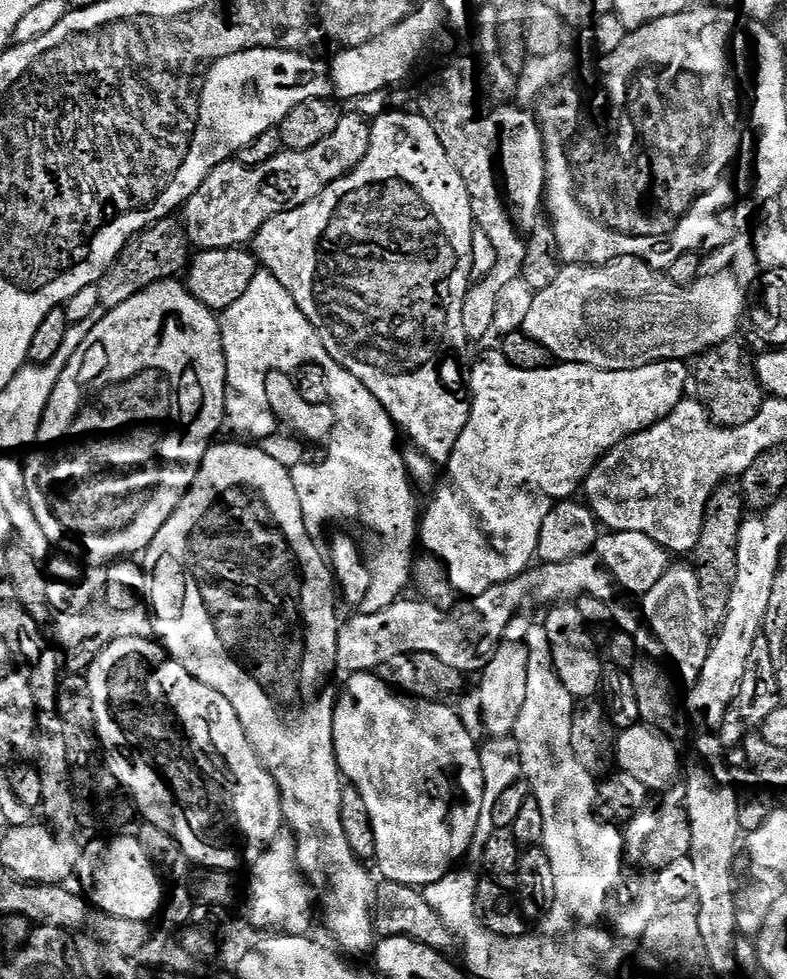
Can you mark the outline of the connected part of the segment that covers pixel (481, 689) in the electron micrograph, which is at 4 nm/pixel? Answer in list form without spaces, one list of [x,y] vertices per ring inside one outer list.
[[[526,612],[517,613],[506,626],[494,656],[479,675],[480,682],[476,695],[482,702],[484,728],[489,737],[513,735],[517,718],[524,707],[529,652],[527,639],[532,627],[534,627],[534,620],[531,620]]]

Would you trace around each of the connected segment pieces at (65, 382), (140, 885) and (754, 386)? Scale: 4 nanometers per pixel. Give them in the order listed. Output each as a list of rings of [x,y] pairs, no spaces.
[[[173,278],[171,280],[159,280],[158,283],[152,284],[146,290],[142,290],[138,294],[134,294],[126,302],[122,302],[122,306],[117,308],[109,308],[103,314],[104,317],[97,322],[93,328],[89,327],[85,334],[85,340],[80,344],[78,349],[74,350],[74,354],[69,358],[68,364],[62,370],[60,377],[57,380],[57,384],[54,386],[54,390],[50,394],[50,400],[44,410],[44,417],[40,422],[40,432],[36,435],[36,442],[34,445],[33,454],[29,460],[23,465],[25,476],[25,490],[28,494],[29,506],[33,507],[38,504],[42,504],[42,510],[48,514],[50,520],[56,520],[56,522],[46,522],[46,520],[40,520],[42,529],[45,530],[46,538],[49,539],[51,547],[55,549],[57,553],[63,554],[65,557],[71,558],[73,561],[79,562],[81,565],[87,566],[89,564],[92,568],[103,569],[105,566],[125,558],[135,557],[135,552],[144,552],[148,547],[157,543],[158,537],[164,531],[164,523],[168,521],[174,514],[174,510],[184,500],[184,495],[188,493],[192,483],[196,481],[196,475],[200,469],[200,464],[204,461],[204,456],[208,453],[210,445],[217,439],[216,431],[222,428],[222,417],[224,413],[224,400],[227,398],[228,378],[227,378],[227,362],[223,354],[222,338],[220,336],[220,321],[217,313],[213,312],[211,308],[208,308],[205,304],[200,302],[198,298],[192,296],[187,287],[183,283],[179,284],[179,279]]]
[[[112,834],[109,840],[92,840],[83,845],[78,869],[79,887],[101,912],[114,918],[151,921],[152,915],[161,911],[166,888],[160,885],[153,857],[138,836],[124,835],[128,834]]]
[[[736,338],[724,340],[706,349],[705,352],[699,353],[695,361],[696,368],[694,364],[695,399],[705,405],[717,425],[728,425],[730,428],[750,422],[766,399],[766,391],[761,386],[753,365],[749,362],[744,364],[748,356],[738,341]]]

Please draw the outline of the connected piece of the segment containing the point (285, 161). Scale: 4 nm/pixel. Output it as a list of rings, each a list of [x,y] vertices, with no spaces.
[[[359,114],[351,115],[341,115],[338,130],[334,130],[334,134],[330,134],[330,138],[318,142],[318,146],[313,148],[307,148],[301,152],[281,150],[277,156],[258,166],[246,166],[236,158],[229,158],[223,164],[217,164],[212,173],[204,178],[183,205],[182,223],[187,231],[189,241],[200,250],[239,248],[247,245],[255,238],[258,229],[268,219],[279,212],[287,212],[290,208],[297,208],[318,198],[318,194],[322,194],[322,190],[326,190],[326,186],[330,186],[335,180],[352,171],[353,168],[360,167],[362,158],[366,158],[368,153],[368,145],[372,142],[372,133],[369,121],[365,117]]]

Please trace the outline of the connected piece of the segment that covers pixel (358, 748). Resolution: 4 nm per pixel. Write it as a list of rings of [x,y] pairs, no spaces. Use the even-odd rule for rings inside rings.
[[[354,672],[345,680],[348,681],[345,682],[344,689],[339,689],[334,710],[334,750],[343,779],[359,790],[362,794],[362,802],[366,802],[366,810],[370,810],[370,822],[374,826],[376,843],[374,864],[380,867],[385,881],[393,884],[411,884],[414,888],[423,889],[425,884],[438,882],[447,872],[453,871],[459,865],[456,863],[469,855],[483,800],[482,762],[477,737],[471,736],[466,730],[455,707],[447,708],[449,705],[444,702],[422,700],[401,694],[391,684],[380,679],[376,672]]]

